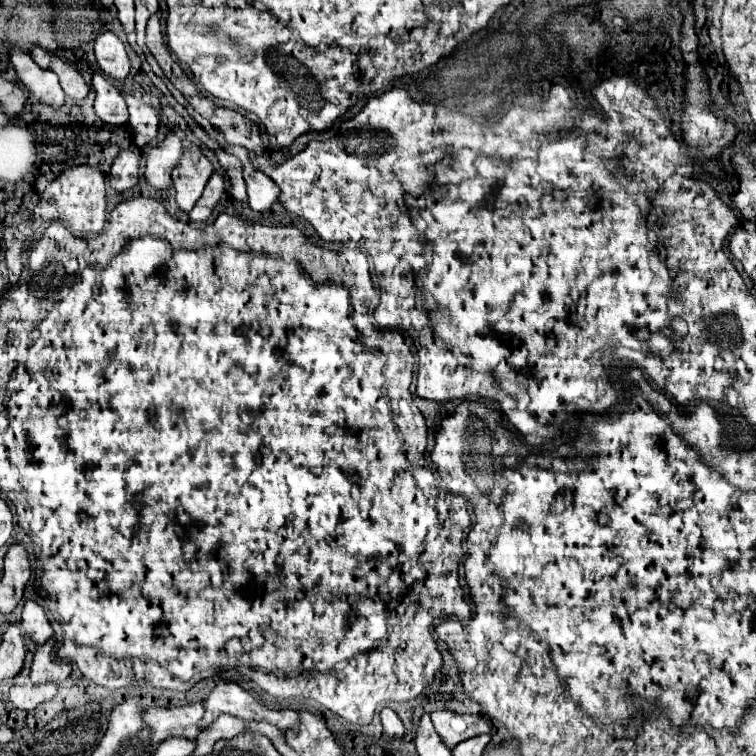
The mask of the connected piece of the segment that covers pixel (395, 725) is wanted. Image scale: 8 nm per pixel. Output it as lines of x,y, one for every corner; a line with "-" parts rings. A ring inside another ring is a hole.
384,708
380,712
382,716
382,726
386,730
388,736
394,736
394,738
400,738
404,734
404,726
402,726
402,720
398,718
398,714
392,710
392,708

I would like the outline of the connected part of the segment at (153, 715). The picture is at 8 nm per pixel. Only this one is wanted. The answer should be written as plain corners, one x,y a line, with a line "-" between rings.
188,704
178,708
152,708
142,714
144,728
150,732
154,744
162,744
166,738
182,736
196,738
200,728
198,722
204,714
202,704

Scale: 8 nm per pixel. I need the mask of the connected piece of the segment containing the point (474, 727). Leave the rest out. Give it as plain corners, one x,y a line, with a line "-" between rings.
450,710
432,712
432,722
436,732
442,736
444,744
448,748
454,748
456,744
490,732
490,724
482,716
470,716
470,714
456,714

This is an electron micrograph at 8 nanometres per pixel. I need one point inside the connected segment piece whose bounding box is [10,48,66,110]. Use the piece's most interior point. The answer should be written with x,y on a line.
42,84

